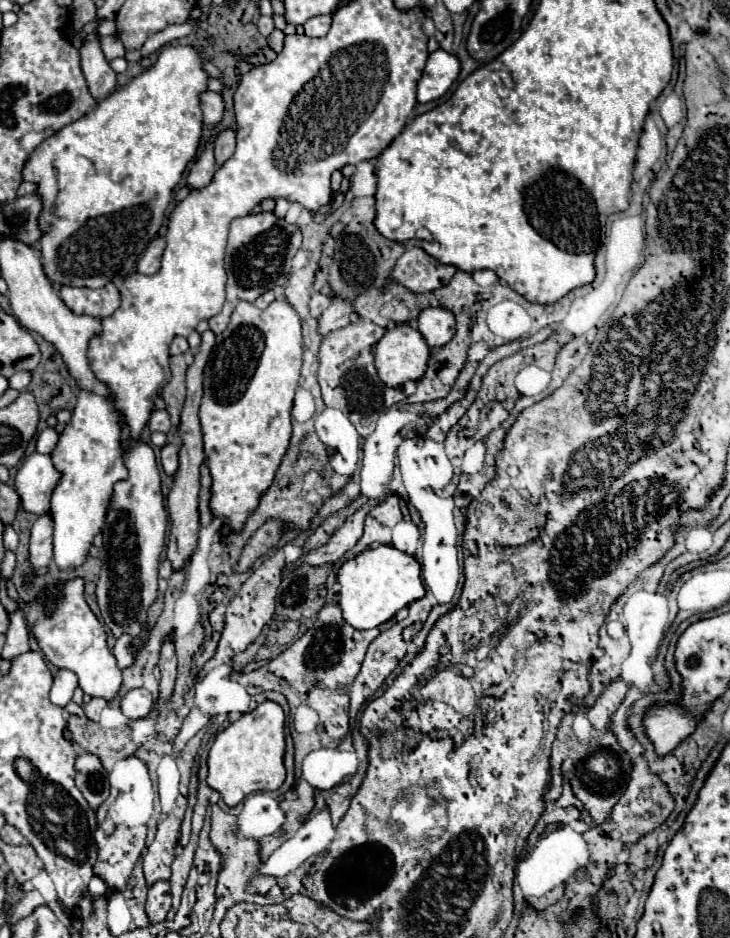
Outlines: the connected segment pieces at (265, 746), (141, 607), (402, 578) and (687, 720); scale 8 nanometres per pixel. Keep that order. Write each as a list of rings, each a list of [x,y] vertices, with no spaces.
[[[264,701],[216,737],[208,755],[208,785],[222,795],[228,807],[236,807],[252,791],[276,791],[284,783],[284,723],[282,707],[274,701]]]
[[[126,423],[120,425],[120,443],[124,449],[124,465],[128,469],[128,477],[114,485],[114,493],[110,497],[108,515],[102,527],[106,563],[102,563],[96,589],[102,619],[114,637],[120,637],[122,633],[144,633],[142,623],[148,605],[152,605],[158,595],[158,563],[168,525],[158,463],[152,447],[142,439],[132,439],[130,427]]]
[[[380,545],[376,549],[366,549],[360,555],[356,555],[354,559],[346,561],[340,571],[338,571],[338,581],[342,585],[340,589],[340,607],[344,613],[346,623],[350,623],[354,629],[374,629],[382,623],[386,623],[388,619],[392,619],[400,609],[408,607],[412,601],[418,601],[424,597],[424,585],[420,579],[420,563],[416,561],[416,557],[398,551],[392,545]]]
[[[670,703],[652,707],[644,717],[644,725],[658,755],[668,753],[668,749],[674,749],[688,733],[692,733],[692,717]]]

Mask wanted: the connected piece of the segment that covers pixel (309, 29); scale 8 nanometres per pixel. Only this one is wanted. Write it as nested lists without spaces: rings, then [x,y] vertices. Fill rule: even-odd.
[[[320,15],[320,17],[312,17],[304,23],[304,29],[306,29],[306,35],[308,37],[324,37],[328,33],[332,25],[332,17],[330,15]]]

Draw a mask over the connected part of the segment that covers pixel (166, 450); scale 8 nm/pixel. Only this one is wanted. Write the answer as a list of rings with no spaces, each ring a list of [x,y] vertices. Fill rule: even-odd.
[[[166,445],[166,447],[162,447],[160,461],[162,461],[162,467],[164,467],[164,471],[166,471],[166,475],[170,479],[178,471],[178,453],[180,453],[180,449],[182,449],[182,445]]]

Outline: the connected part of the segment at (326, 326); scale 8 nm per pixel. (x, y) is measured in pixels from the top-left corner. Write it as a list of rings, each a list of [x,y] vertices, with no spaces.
[[[334,297],[334,303],[320,315],[318,319],[318,329],[322,335],[328,335],[334,329],[346,327],[352,323],[352,315],[354,315],[354,305],[350,299],[340,299]]]

